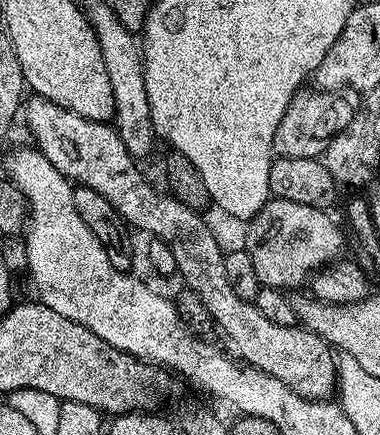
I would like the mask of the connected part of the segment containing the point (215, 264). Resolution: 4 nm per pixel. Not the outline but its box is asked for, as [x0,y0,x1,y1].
[22,96,337,400]

